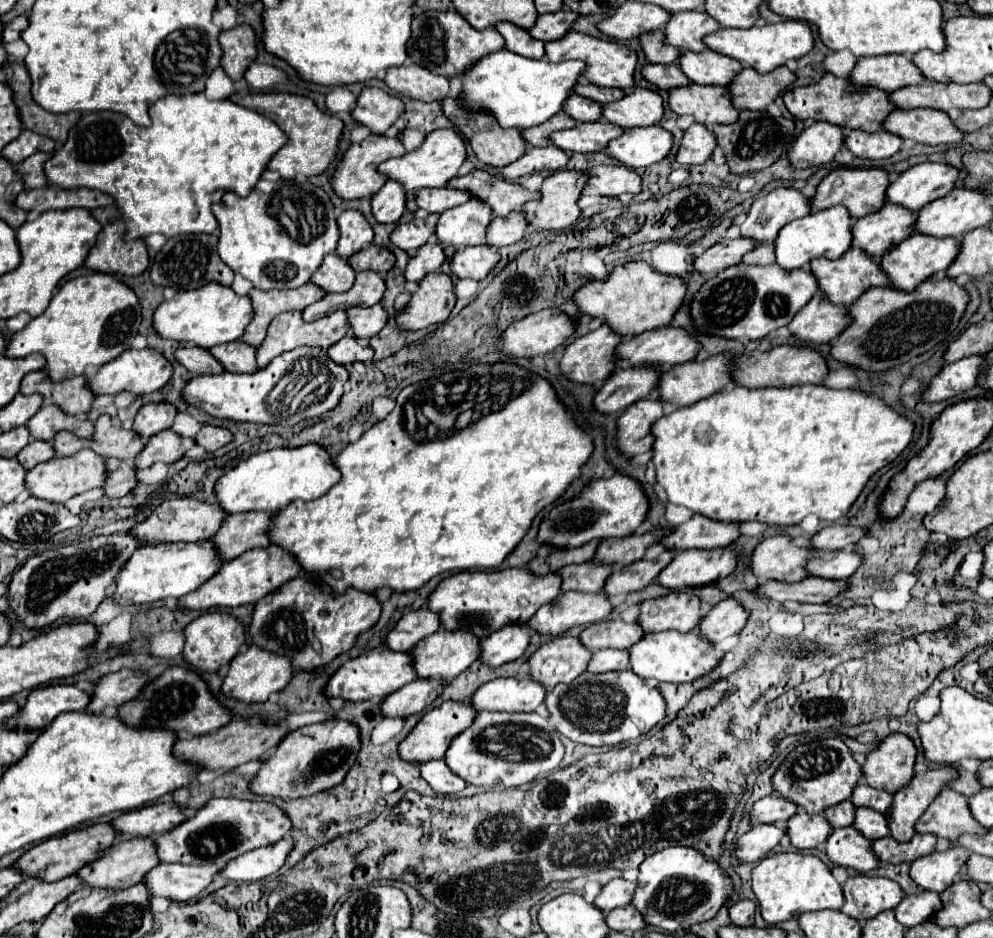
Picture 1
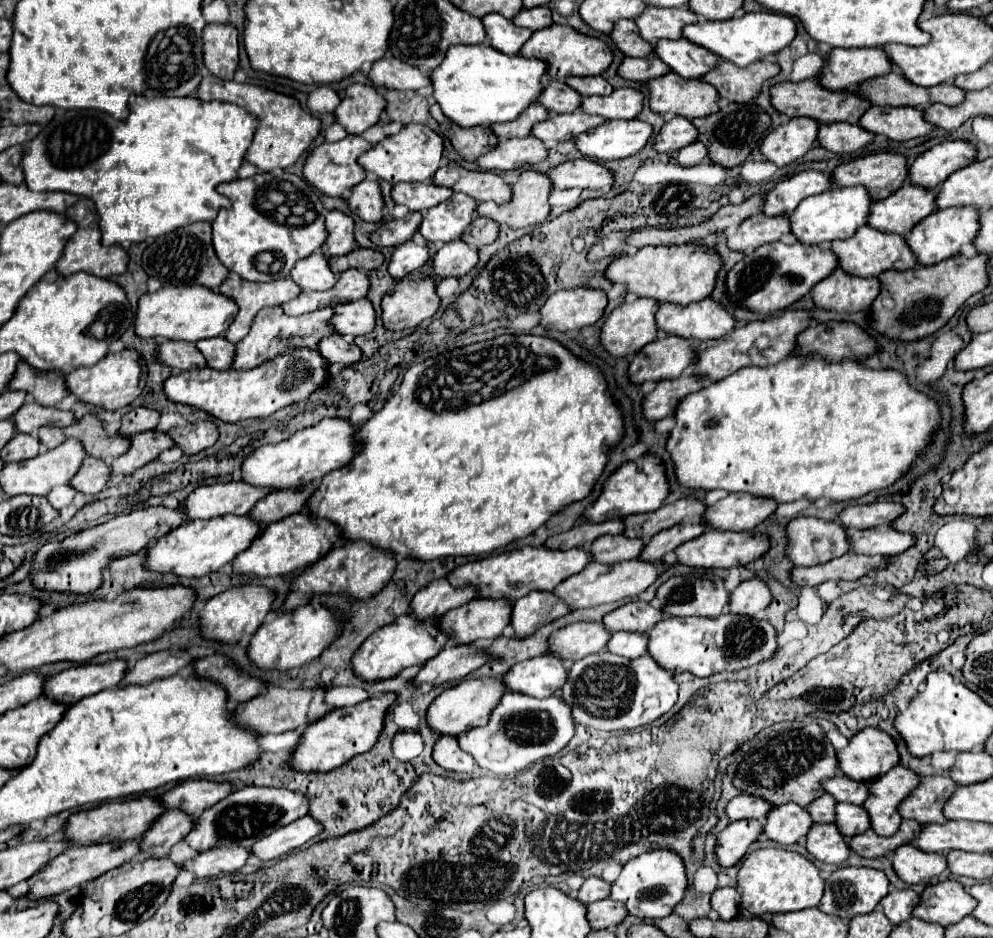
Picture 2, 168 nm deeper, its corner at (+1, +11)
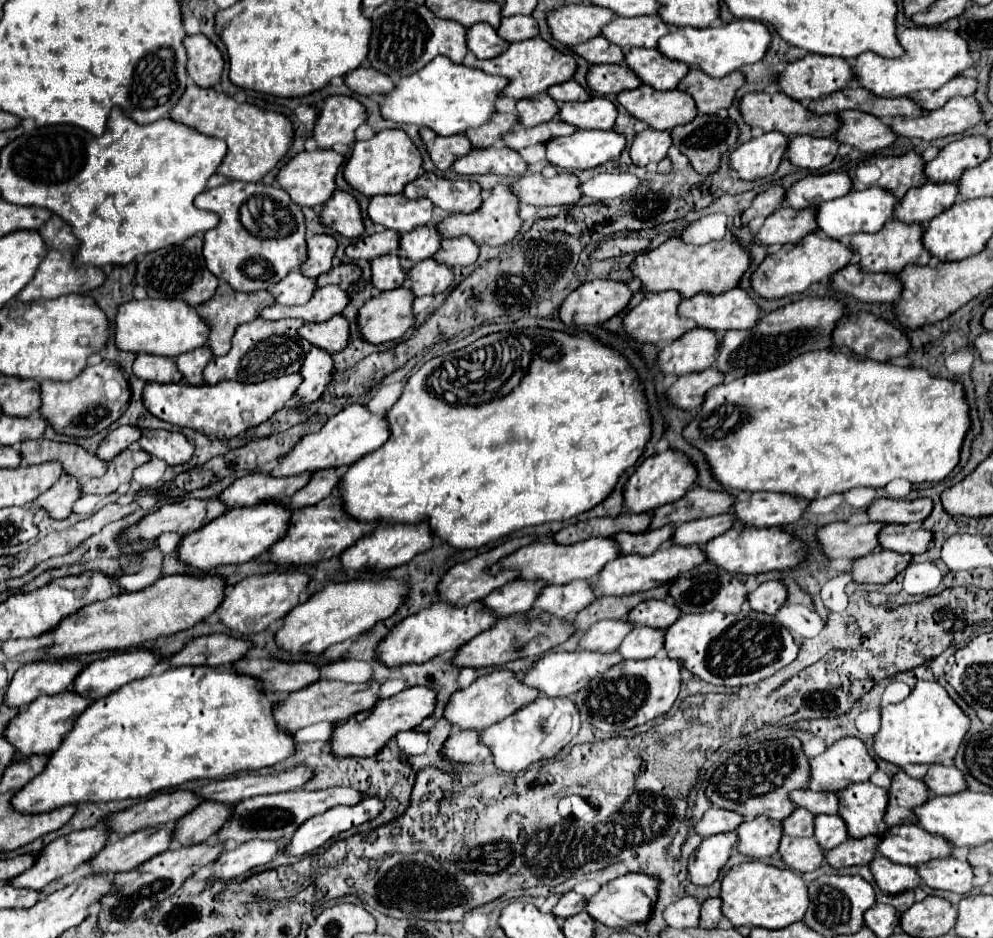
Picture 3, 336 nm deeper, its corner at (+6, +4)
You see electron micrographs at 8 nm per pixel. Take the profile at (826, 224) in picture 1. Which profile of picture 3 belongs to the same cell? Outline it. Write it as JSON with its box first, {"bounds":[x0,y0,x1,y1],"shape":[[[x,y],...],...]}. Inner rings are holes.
{"bounds":[817,187,899,239],"shape":[[[869,187],[863,191],[851,191],[845,197],[821,203],[817,207],[817,225],[823,235],[831,239],[847,239],[855,233],[867,231],[867,233],[877,233],[887,221],[893,219],[893,211],[899,199],[891,191],[883,191],[881,187]]]}

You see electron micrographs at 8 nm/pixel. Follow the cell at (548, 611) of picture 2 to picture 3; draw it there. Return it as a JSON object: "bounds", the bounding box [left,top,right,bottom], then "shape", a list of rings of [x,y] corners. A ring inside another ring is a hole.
{"bounds":[527,579,595,619],"shape":[[[579,579],[575,583],[567,583],[559,587],[547,585],[527,615],[535,617],[545,611],[555,617],[569,619],[579,611],[583,611],[591,601],[595,601],[595,593],[589,581]]]}

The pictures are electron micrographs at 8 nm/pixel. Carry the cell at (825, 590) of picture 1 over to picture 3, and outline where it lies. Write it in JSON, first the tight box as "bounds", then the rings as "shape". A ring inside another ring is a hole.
{"bounds":[851,549,913,583],"shape":[[[887,549],[877,551],[857,559],[851,569],[851,577],[857,583],[889,583],[911,563],[911,557],[913,555],[909,553],[901,555]]]}

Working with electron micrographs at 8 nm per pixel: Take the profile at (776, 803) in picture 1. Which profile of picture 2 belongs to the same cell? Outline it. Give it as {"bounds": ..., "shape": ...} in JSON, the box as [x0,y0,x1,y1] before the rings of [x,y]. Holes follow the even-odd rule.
{"bounds":[726,794,772,822],"shape":[[[742,794],[736,796],[728,802],[726,806],[726,814],[730,816],[730,820],[744,820],[744,818],[756,818],[760,822],[766,820],[768,812],[772,810],[772,804],[764,798],[752,796],[752,794]]]}

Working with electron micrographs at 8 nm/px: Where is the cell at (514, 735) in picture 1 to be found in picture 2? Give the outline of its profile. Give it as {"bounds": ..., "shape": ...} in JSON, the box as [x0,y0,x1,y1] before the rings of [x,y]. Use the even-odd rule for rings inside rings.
{"bounds":[458,692,574,776],"shape":[[[506,692],[498,706],[492,710],[486,726],[476,726],[458,736],[458,744],[468,752],[480,768],[486,768],[498,776],[518,774],[532,762],[558,754],[574,736],[574,722],[568,704],[564,700],[532,698],[524,694]]]}

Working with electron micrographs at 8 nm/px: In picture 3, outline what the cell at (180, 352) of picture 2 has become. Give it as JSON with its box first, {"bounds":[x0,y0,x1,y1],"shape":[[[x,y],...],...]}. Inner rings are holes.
{"bounds":[133,353,179,383],"shape":[[[139,353],[133,363],[133,375],[143,381],[157,381],[157,383],[179,383],[179,371],[175,371],[173,359],[163,359],[155,355]]]}

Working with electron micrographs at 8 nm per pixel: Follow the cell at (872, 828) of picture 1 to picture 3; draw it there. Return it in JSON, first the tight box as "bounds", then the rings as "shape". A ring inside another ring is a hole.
{"bounds":[813,815,847,849],"shape":[[[817,815],[813,821],[815,833],[813,837],[817,839],[821,849],[833,849],[839,843],[843,843],[847,839],[847,827],[843,823],[843,819],[839,819],[839,815]]]}

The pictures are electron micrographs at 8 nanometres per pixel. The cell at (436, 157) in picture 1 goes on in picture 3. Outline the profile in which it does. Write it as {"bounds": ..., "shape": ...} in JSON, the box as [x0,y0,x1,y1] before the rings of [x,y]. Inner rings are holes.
{"bounds":[343,129,421,197],"shape":[[[385,129],[375,133],[369,141],[357,141],[353,145],[351,157],[343,167],[345,181],[359,193],[367,197],[375,195],[399,195],[403,187],[421,175],[421,155],[413,141],[399,129]]]}

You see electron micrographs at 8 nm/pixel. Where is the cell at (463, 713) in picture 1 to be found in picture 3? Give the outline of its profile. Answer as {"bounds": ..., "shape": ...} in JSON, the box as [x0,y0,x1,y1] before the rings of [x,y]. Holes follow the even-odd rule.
{"bounds":[445,669,539,731],"shape":[[[505,669],[493,671],[487,675],[481,675],[467,689],[457,691],[457,695],[451,697],[451,701],[445,709],[445,717],[455,727],[483,731],[487,727],[491,727],[493,723],[497,723],[497,721],[513,715],[515,711],[523,709],[525,705],[533,703],[537,697],[539,697],[539,691],[535,687],[527,687],[523,681],[519,681],[513,671],[505,671]]]}

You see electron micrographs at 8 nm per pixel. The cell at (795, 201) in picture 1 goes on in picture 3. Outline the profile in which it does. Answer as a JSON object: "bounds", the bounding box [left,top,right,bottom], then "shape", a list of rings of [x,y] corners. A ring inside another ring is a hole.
{"bounds":[785,171,851,209],"shape":[[[845,171],[825,173],[825,175],[807,175],[805,179],[797,181],[791,189],[787,189],[785,203],[803,209],[803,207],[815,207],[823,201],[831,201],[837,197],[843,197],[851,191],[851,177]]]}

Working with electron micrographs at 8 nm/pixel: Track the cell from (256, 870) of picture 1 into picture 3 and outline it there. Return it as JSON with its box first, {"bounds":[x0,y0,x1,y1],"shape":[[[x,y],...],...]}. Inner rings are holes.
{"bounds":[285,797,383,855],"shape":[[[369,797],[355,807],[333,807],[331,811],[315,815],[295,831],[285,855],[307,855],[325,845],[331,837],[379,817],[383,807],[381,799]]]}

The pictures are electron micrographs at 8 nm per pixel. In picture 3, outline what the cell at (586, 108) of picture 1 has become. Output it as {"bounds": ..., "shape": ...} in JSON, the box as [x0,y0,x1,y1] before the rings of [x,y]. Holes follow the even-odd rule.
{"bounds":[517,93,559,127],"shape":[[[539,93],[531,99],[517,101],[517,115],[519,115],[519,123],[523,127],[551,121],[557,115],[557,109],[559,109],[557,103],[545,93]]]}

